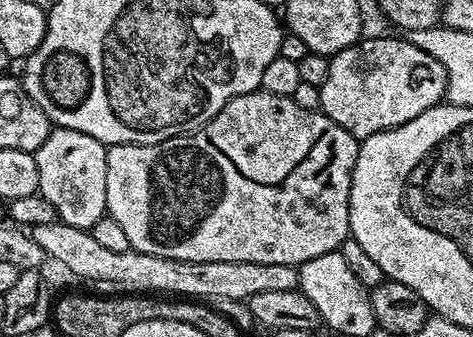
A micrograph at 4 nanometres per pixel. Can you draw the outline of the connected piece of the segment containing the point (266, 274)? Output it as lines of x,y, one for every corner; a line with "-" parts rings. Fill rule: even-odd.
60,219
31,228
28,233
44,250
46,257
63,264
72,275
82,280
103,280
106,284
119,284
122,287
119,289
133,290
138,294
173,294
178,298
201,298
206,302
246,302
256,294
298,288
297,267
284,262
184,262
133,250
116,254
105,246
99,246
89,230
68,226

